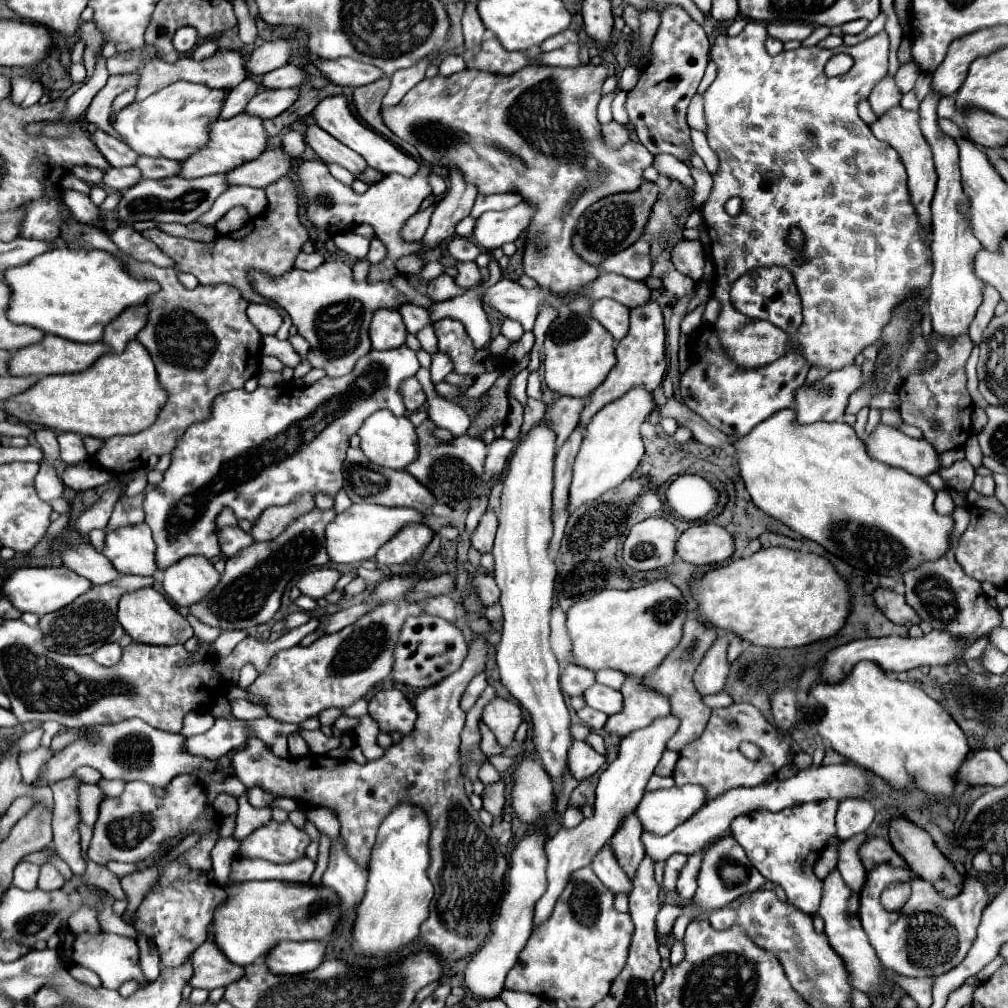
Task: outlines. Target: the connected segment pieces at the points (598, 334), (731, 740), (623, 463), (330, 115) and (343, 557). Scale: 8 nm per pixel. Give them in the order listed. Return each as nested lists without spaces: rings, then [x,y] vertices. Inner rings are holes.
[[[560,313],[560,317],[550,325],[544,341],[544,381],[554,393],[580,399],[588,397],[596,387],[600,387],[600,383],[604,383],[614,367],[614,339],[590,315]]]
[[[734,703],[726,709],[714,709],[712,717],[704,729],[704,733],[688,743],[680,751],[680,759],[674,769],[674,781],[676,785],[686,785],[686,783],[698,783],[706,787],[708,797],[718,797],[720,793],[732,789],[732,787],[756,787],[772,779],[780,767],[792,763],[794,751],[790,745],[778,735],[778,731],[764,719],[764,715],[748,705],[748,703]],[[742,741],[752,741],[754,745],[760,747],[762,757],[758,761],[752,761],[742,755],[740,743]]]
[[[634,387],[620,399],[608,403],[600,413],[592,417],[592,421],[586,427],[586,437],[582,441],[580,453],[574,463],[574,477],[572,477],[572,501],[570,501],[570,513],[580,507],[582,503],[590,499],[598,499],[602,493],[606,493],[612,487],[618,487],[624,479],[632,475],[636,465],[640,463],[644,455],[642,437],[638,435],[640,423],[648,419],[648,415],[656,409],[656,401],[652,397],[652,391],[646,387]]]
[[[336,95],[336,97],[328,97],[328,99],[320,101],[320,105],[316,105],[316,109],[312,111],[312,115],[316,119],[316,125],[320,125],[326,133],[330,133],[334,139],[338,139],[340,143],[344,143],[346,147],[350,147],[356,153],[360,153],[372,169],[378,169],[382,173],[400,173],[404,177],[412,177],[418,171],[418,161],[414,157],[410,157],[408,153],[404,153],[402,149],[398,149],[396,145],[392,145],[390,141],[386,141],[382,135],[378,135],[372,129],[368,129],[366,125],[362,125],[352,115],[352,111],[348,109],[348,103],[346,103],[344,95]]]
[[[354,503],[350,509],[340,513],[332,523],[326,525],[324,547],[332,563],[360,563],[364,559],[374,559],[378,547],[408,523],[422,523],[422,515],[414,509],[392,509],[372,503]]]

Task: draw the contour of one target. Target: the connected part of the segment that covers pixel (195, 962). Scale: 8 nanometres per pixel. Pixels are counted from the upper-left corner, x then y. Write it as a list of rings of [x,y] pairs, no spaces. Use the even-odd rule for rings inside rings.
[[[206,941],[192,953],[192,969],[194,973],[188,985],[208,991],[226,987],[244,975],[244,967],[232,965],[220,951],[216,951],[212,941]]]

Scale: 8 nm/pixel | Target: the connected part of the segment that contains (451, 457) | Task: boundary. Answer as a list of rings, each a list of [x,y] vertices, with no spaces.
[[[426,419],[420,427],[416,427],[418,435],[418,447],[420,453],[416,461],[412,461],[406,471],[414,475],[422,485],[426,485],[440,503],[450,505],[456,511],[466,511],[470,507],[470,501],[480,497],[484,485],[482,485],[482,467],[486,459],[486,445],[482,439],[474,439],[468,435],[456,437],[452,443],[442,443],[432,437],[432,429],[436,425]]]

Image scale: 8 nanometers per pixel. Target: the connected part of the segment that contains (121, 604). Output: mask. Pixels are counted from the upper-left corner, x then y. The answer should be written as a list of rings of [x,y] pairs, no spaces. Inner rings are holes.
[[[154,587],[124,593],[118,601],[118,621],[124,627],[124,631],[138,643],[176,645],[176,643],[186,643],[194,635],[188,621]]]

